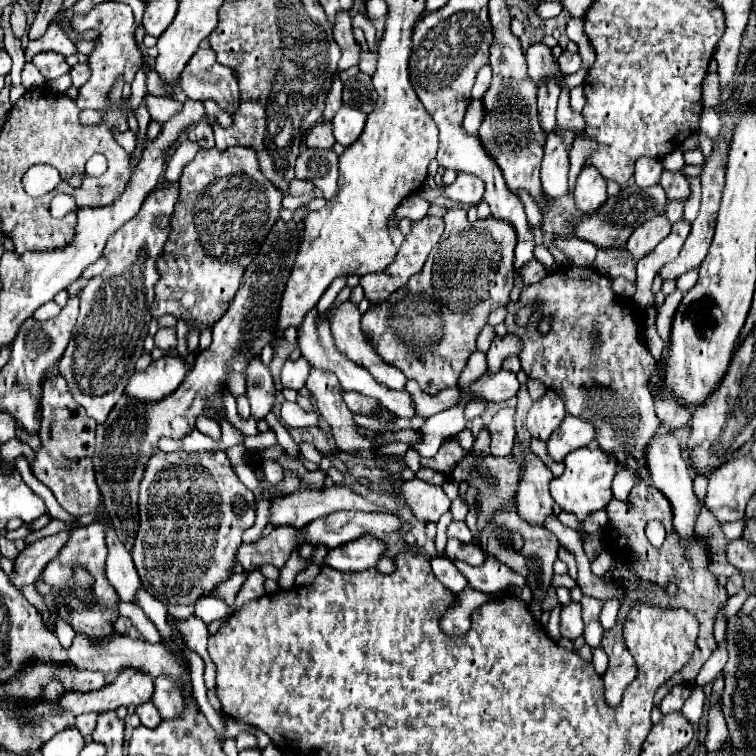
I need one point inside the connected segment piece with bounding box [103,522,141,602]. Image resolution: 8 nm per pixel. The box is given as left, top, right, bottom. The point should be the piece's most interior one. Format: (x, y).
(120, 569)

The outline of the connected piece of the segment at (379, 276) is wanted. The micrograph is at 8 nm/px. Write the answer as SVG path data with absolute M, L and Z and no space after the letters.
M425 216L425 218L421 218L421 220L417 220L417 222L411 224L411 232L405 236L405 240L403 240L403 244L401 244L401 248L399 248L397 258L393 260L393 264L387 266L381 272L366 274L360 277L359 285L365 290L365 298L369 300L369 304L377 304L379 306L379 304L387 302L391 298L391 294L397 292L399 288L403 288L413 274L421 272L421 268L423 268L423 264L425 264L431 248L441 238L443 228L445 228L443 218L435 218L435 216Z

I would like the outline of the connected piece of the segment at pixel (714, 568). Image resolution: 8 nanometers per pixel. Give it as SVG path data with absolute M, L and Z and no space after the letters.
M721 562L709 564L709 570L711 570L715 576L733 576L733 574L739 572L739 570L735 570L731 564L721 564Z

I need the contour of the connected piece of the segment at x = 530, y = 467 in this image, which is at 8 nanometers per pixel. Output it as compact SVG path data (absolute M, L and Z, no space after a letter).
M525 452L525 474L517 492L519 516L531 524L543 524L553 510L553 498L549 494L551 470L531 452Z

